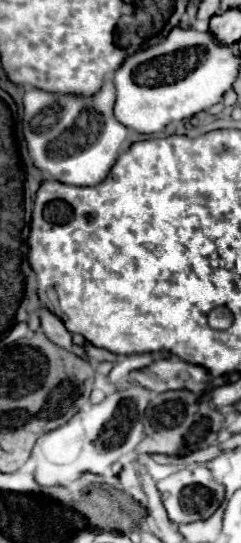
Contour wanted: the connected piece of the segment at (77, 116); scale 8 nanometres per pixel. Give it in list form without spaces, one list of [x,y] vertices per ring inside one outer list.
[[[107,78],[93,96],[53,94],[29,88],[23,96],[23,104],[23,134],[37,168],[49,178],[73,186],[95,186],[105,180],[129,134],[129,128],[113,116],[115,88],[111,78]]]

